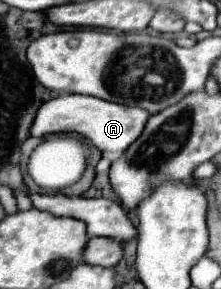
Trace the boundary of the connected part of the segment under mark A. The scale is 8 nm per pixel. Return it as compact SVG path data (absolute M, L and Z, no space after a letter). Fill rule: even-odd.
M64 94L44 102L36 114L36 120L30 128L30 136L42 138L46 134L60 134L60 132L74 132L88 138L98 150L102 152L124 152L132 142L136 142L148 122L150 112L144 112L136 106L124 106L106 102L94 96L80 96L80 94Z

